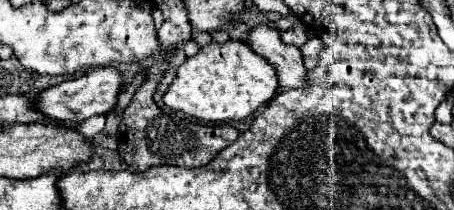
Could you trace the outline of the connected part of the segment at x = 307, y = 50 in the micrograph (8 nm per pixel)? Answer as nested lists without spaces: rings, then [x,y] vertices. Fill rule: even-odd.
[[[312,38],[312,40],[308,40],[300,50],[302,50],[302,54],[304,54],[304,56],[318,58],[318,54],[322,52],[322,48],[324,48],[324,42],[322,42],[320,38]]]

